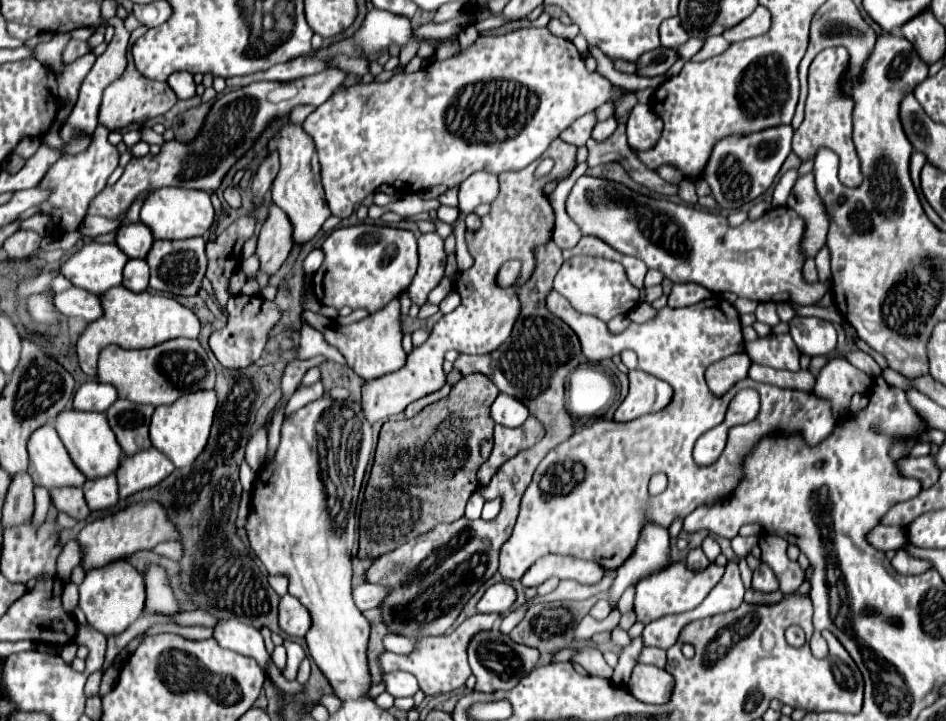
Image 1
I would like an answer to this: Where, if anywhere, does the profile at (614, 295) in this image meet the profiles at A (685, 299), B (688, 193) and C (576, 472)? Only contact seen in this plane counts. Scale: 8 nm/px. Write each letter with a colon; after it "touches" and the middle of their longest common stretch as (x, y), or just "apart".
A: apart
B: apart
C: touches (578, 310)

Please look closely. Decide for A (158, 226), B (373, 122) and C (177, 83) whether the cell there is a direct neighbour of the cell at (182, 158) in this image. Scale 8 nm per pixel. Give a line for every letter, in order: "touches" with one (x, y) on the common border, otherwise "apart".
A: touches (180, 187)
B: touches (328, 98)
C: apart

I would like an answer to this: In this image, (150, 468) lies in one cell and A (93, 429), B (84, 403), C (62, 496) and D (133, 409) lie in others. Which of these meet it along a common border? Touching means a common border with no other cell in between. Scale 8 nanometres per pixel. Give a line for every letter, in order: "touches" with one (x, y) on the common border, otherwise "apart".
A: touches (118, 466)
B: apart
C: apart
D: touches (137, 452)

